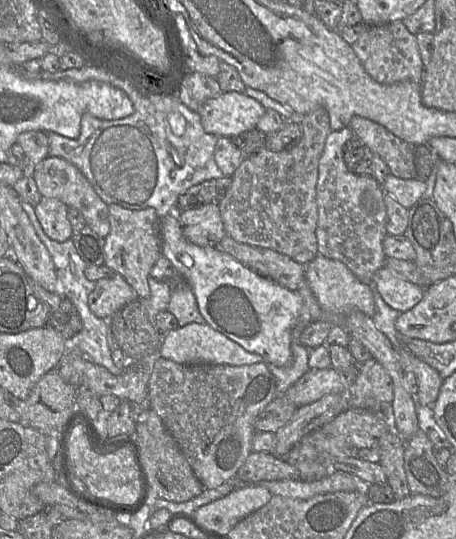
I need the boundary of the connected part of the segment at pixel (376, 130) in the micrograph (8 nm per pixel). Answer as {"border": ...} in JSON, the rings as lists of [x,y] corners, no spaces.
{"border":[[[354,116],[349,127],[367,150],[378,154],[390,169],[390,173],[401,179],[415,179],[414,146],[392,134],[382,125]]]}

